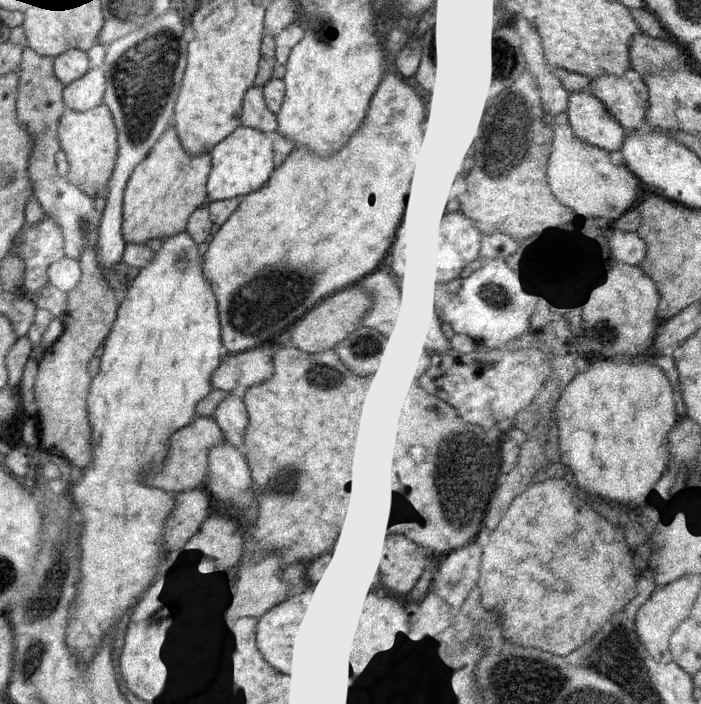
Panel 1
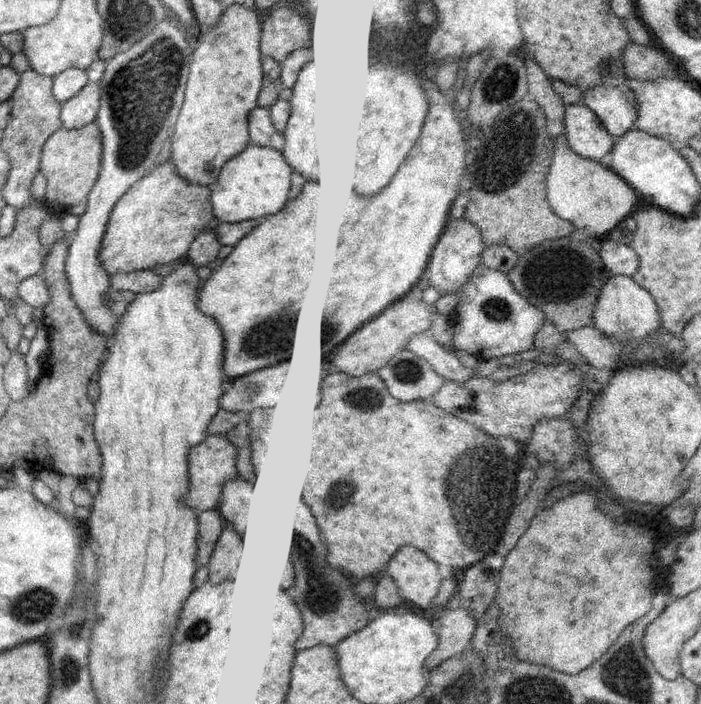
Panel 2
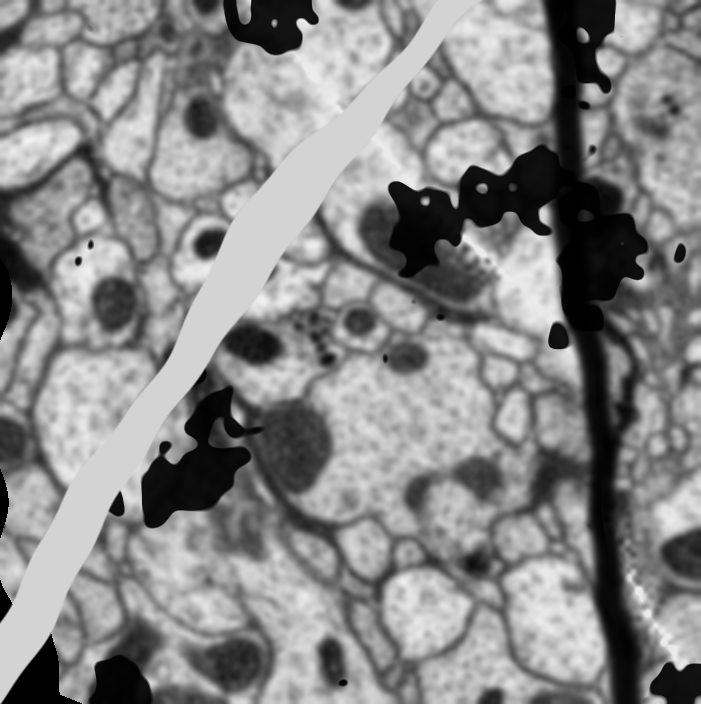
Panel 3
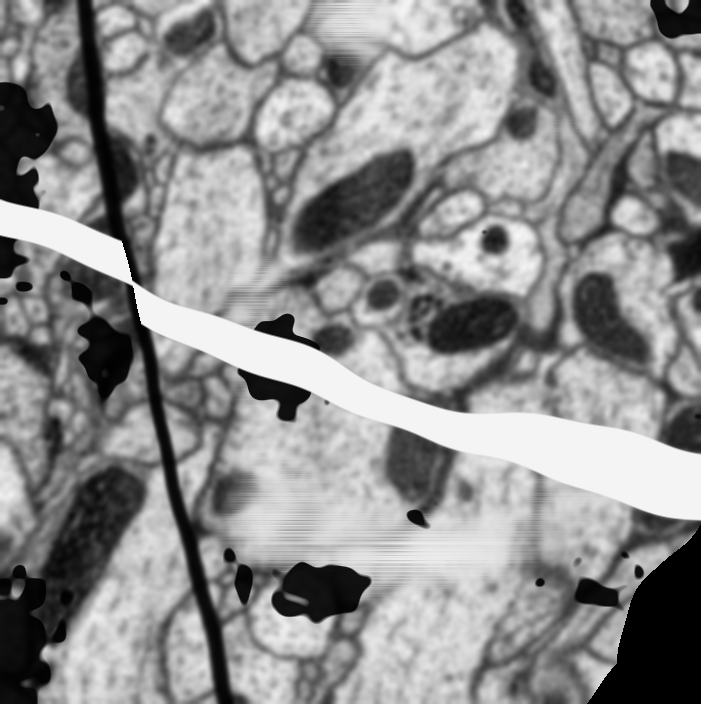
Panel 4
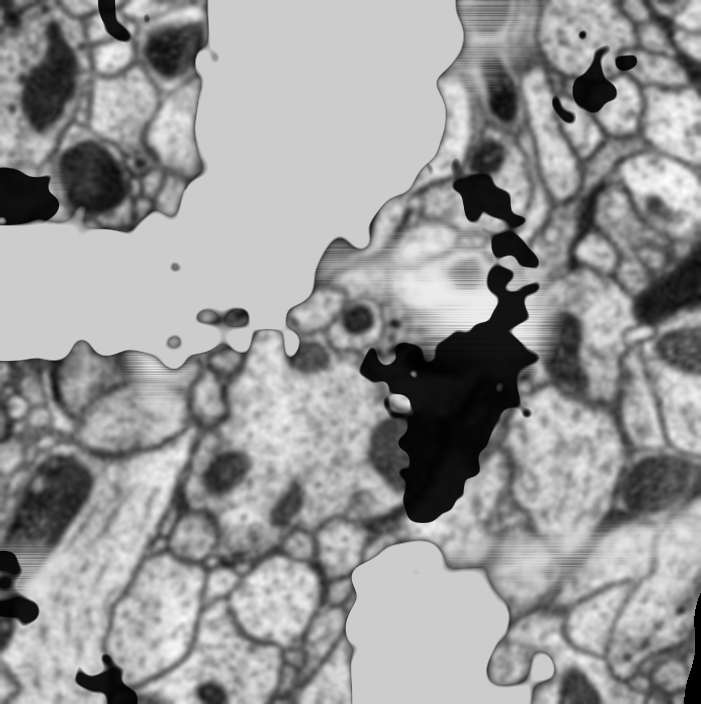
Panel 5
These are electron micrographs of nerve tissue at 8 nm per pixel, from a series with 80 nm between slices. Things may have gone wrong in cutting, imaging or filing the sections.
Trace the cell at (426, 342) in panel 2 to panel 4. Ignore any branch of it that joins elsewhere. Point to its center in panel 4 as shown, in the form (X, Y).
(384, 255)

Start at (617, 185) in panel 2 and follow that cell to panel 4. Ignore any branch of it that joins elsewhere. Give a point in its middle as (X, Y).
(555, 17)

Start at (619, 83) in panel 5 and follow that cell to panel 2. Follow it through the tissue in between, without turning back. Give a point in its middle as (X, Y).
(616, 107)

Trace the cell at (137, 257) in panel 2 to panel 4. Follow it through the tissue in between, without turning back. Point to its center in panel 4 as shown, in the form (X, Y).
(214, 100)

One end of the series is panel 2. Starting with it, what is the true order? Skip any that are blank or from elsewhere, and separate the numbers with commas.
2, 1, 3, 5, 4

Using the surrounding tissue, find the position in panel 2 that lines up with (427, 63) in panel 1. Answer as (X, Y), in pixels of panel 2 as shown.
(483, 89)

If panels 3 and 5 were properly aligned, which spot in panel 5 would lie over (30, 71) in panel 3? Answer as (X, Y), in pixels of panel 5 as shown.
(665, 104)

